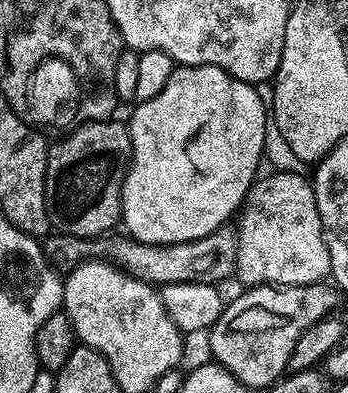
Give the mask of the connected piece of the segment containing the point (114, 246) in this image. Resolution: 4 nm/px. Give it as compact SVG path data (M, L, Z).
M226 224L215 232L203 236L199 240L186 242L138 242L128 236L113 238L102 236L99 238L76 238L70 234L53 232L44 239L43 249L50 262L58 271L68 272L73 267L86 261L90 256L94 259L108 259L131 276L148 282L154 288L167 284L207 284L217 286L224 278L233 278L236 271L236 254L239 252L240 240L238 227Z

